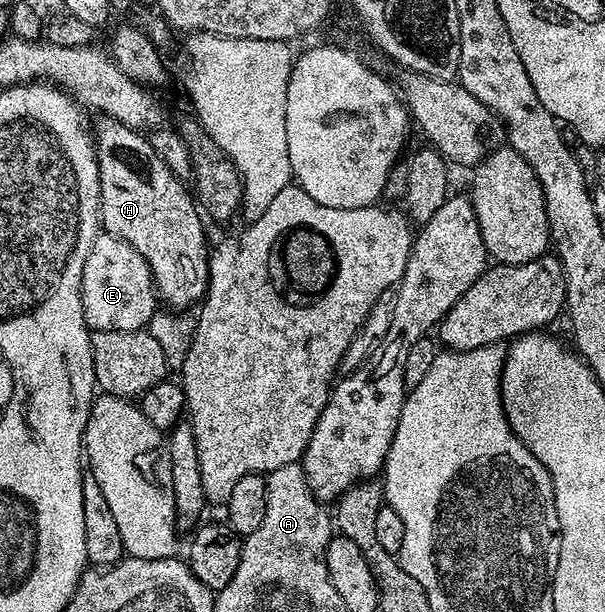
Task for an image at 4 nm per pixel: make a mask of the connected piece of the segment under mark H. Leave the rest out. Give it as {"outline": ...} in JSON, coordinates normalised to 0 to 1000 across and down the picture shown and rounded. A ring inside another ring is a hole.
{"outline":[[[165,191],[155,201],[159,261],[165,284],[165,361],[177,382],[221,400],[221,407],[235,413],[251,441],[260,484],[269,493],[273,489],[279,503],[317,505],[336,490],[344,474],[347,395],[337,386],[339,359],[319,314],[309,312],[312,307],[283,281],[250,232],[231,221],[236,219],[226,209],[202,204],[193,194]]]}

